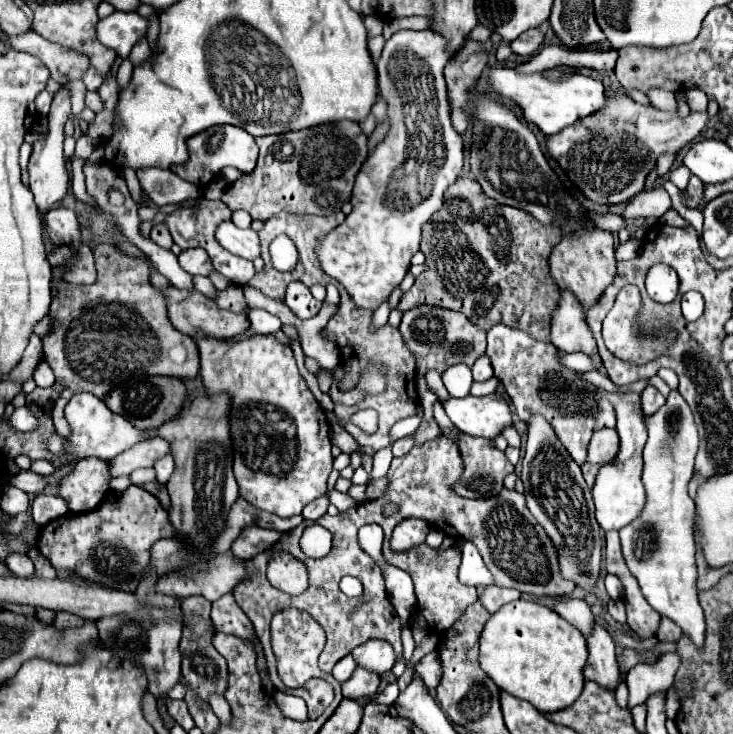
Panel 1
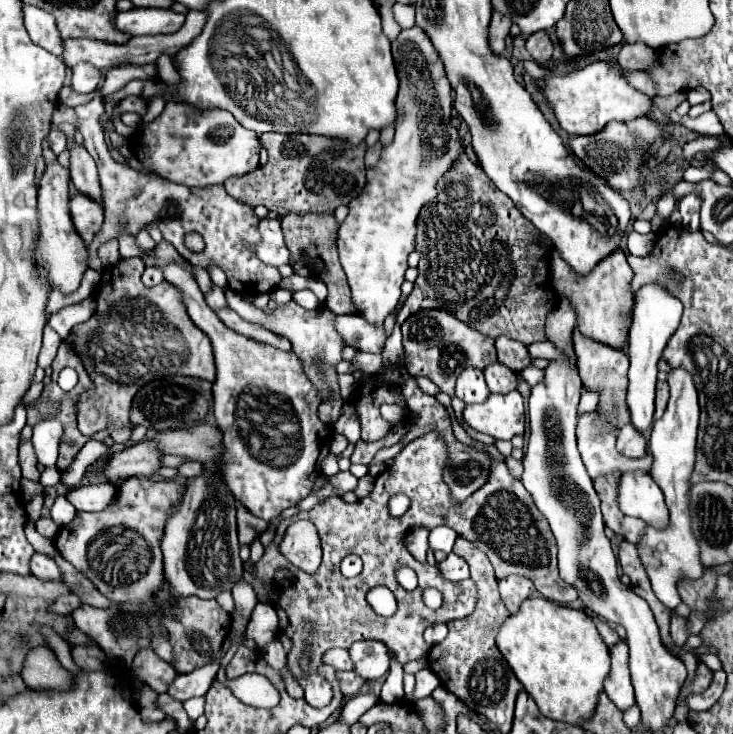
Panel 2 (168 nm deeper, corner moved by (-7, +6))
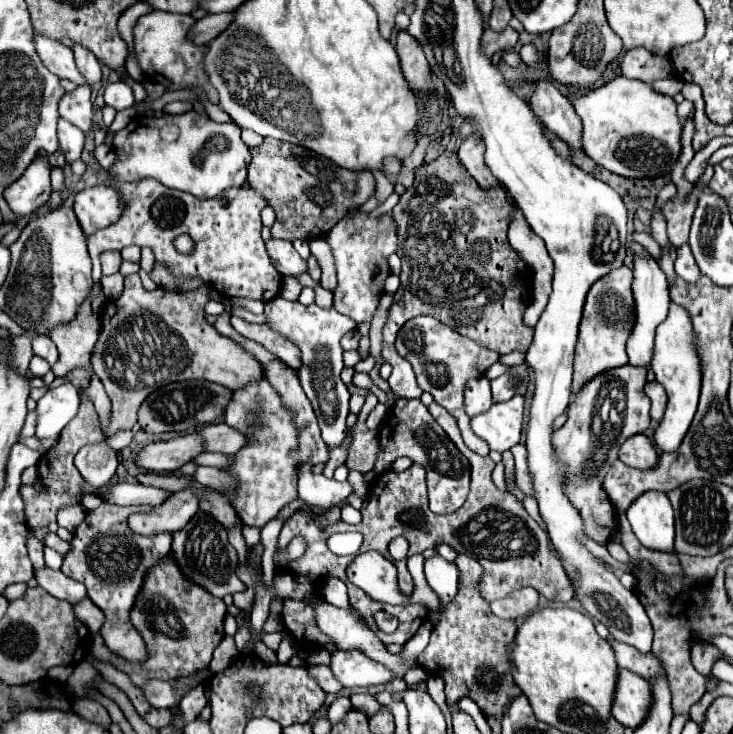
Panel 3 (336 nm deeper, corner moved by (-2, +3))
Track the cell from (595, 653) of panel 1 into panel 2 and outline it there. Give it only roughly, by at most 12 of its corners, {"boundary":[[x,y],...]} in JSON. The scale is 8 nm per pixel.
{"boundary":[[625,642],[611,648],[605,694],[621,710],[635,704]]}

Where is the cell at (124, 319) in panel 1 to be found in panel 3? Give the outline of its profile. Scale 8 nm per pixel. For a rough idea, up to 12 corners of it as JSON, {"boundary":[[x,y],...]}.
{"boundary":[[208,289],[146,291],[100,311],[92,367],[136,425],[158,385],[238,389],[258,361],[204,321]]}

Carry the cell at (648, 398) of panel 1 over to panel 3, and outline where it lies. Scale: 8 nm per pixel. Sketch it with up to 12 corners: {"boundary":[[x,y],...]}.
{"boundary":[[658,381],[646,383],[650,417],[658,423],[666,409],[666,391]]}

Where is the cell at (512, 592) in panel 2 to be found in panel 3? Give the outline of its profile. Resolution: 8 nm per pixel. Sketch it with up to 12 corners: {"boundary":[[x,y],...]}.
{"boundary":[[518,589],[492,603],[502,619],[524,619],[538,609],[538,591]]}

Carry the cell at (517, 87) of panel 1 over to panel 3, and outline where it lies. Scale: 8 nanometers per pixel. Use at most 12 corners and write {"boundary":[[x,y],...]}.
{"boundary":[[616,75],[572,91],[582,149],[634,179],[668,175],[672,97]]}

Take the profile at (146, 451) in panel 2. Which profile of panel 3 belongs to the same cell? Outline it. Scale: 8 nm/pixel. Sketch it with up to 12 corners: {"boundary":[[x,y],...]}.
{"boundary":[[194,433],[152,441],[134,463],[150,473],[172,473],[198,453]]}

